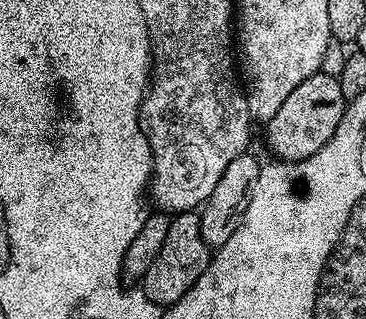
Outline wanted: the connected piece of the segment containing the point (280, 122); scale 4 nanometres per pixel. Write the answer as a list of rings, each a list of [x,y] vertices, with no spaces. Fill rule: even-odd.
[[[320,72],[297,84],[273,120],[265,123],[267,146],[275,153],[272,155],[280,162],[300,162],[313,156],[313,152],[325,148],[333,132],[337,132],[337,124],[341,124],[341,116],[347,104],[348,99],[343,97],[338,78]]]

